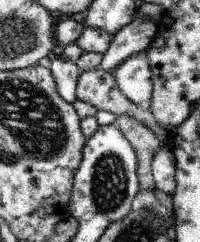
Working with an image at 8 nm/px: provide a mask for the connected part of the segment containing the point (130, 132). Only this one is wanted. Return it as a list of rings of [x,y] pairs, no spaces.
[[[120,115],[114,122],[126,137],[138,154],[138,189],[141,191],[152,191],[155,189],[155,179],[152,172],[155,154],[163,144],[159,138],[143,123],[134,117]]]

